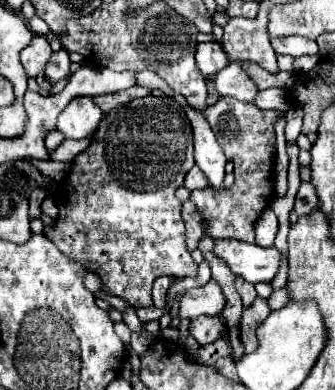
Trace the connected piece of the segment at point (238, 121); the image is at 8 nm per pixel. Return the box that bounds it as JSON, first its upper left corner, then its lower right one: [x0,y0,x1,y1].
[191,97,279,241]

